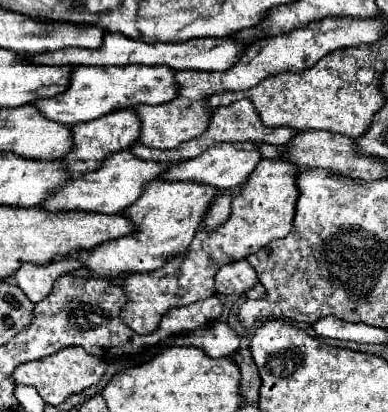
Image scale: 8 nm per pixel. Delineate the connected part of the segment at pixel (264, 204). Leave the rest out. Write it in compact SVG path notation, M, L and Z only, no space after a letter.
M261 159L249 177L249 183L245 183L239 195L233 199L227 221L217 225L213 231L201 225L187 251L169 259L163 267L149 273L131 273L125 277L123 289L127 303L121 309L121 321L137 333L149 333L157 329L161 315L169 307L183 307L215 295L213 277L221 265L245 259L247 255L265 247L269 241L289 235L297 201L297 171L299 167L293 167L281 159Z

